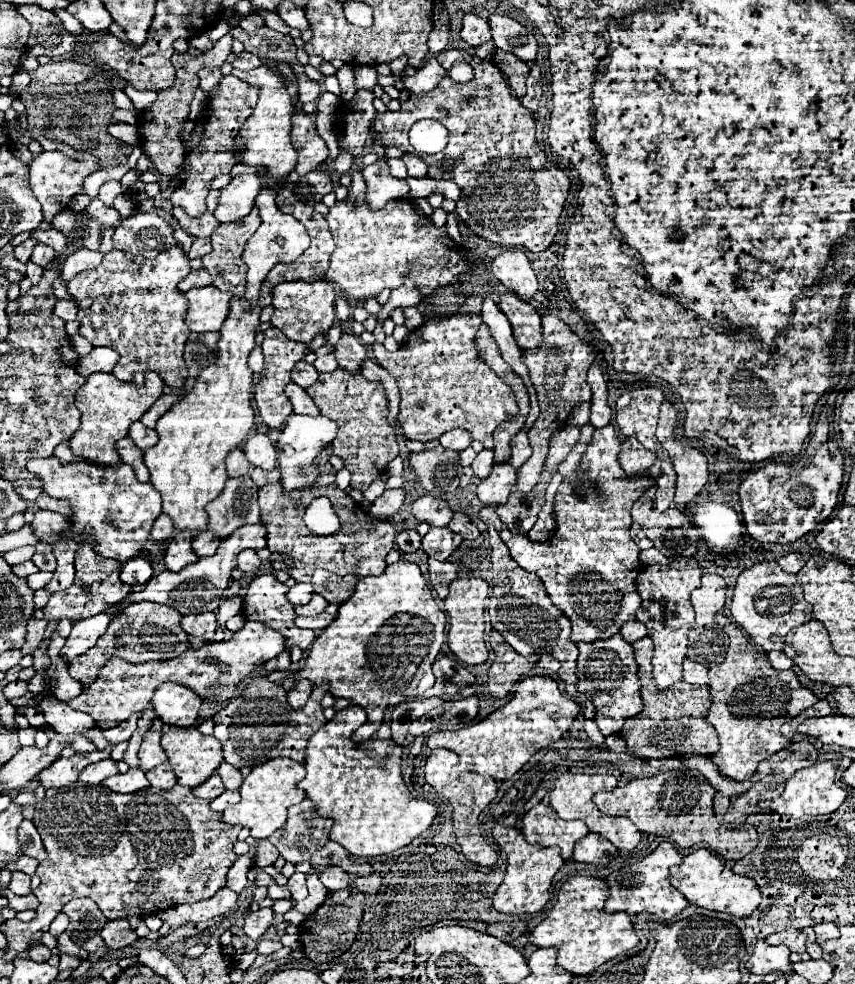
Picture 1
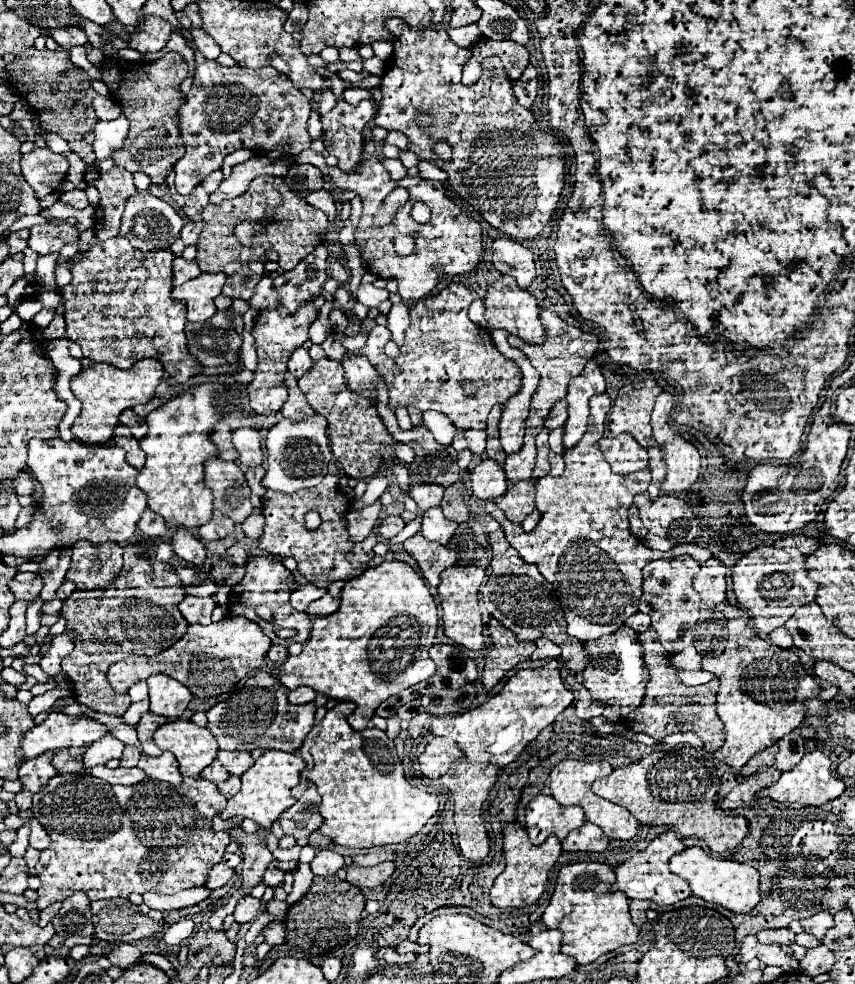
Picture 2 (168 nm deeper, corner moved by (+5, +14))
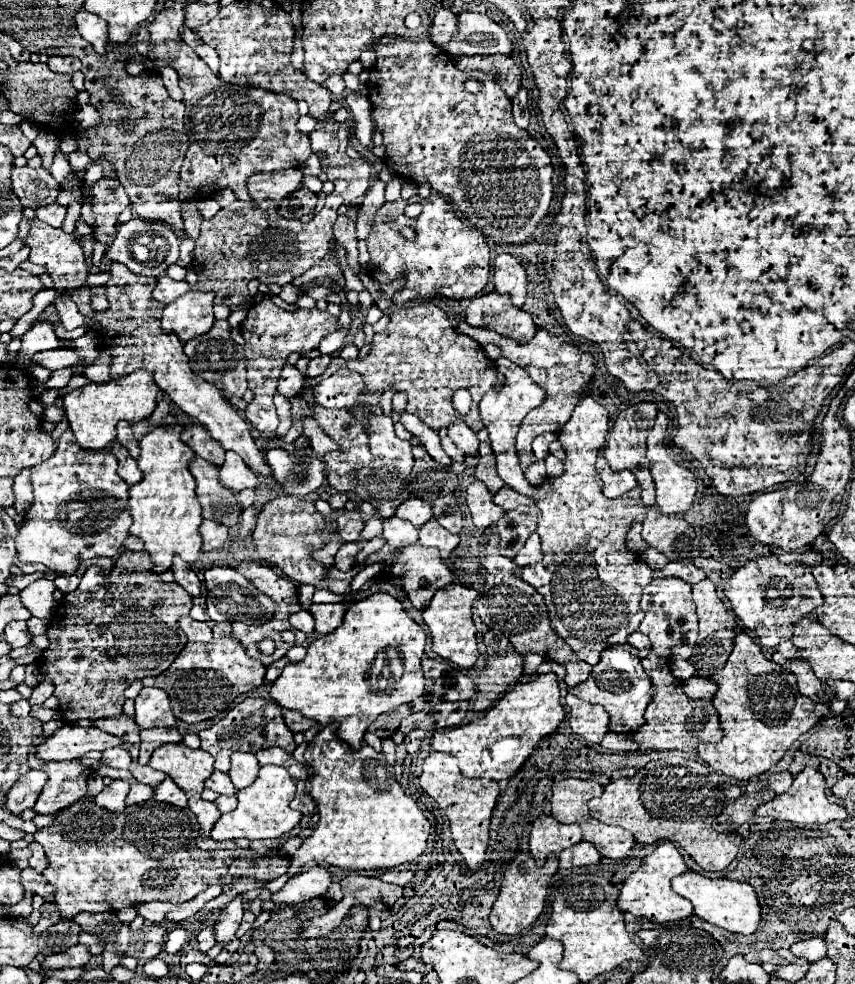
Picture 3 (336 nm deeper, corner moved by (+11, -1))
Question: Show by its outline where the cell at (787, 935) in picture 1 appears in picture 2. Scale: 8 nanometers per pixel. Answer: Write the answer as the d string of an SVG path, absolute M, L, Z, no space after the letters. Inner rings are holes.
M767 929L767 931L759 931L755 937L759 939L759 943L791 945L795 939L795 933L791 929Z

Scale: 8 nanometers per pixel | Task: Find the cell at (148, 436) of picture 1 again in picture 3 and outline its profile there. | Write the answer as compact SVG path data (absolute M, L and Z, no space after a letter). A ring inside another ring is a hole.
M119 422L119 424L117 424L117 442L121 442L121 444L129 450L129 454L131 454L133 458L139 456L139 442L133 438L131 426L129 426L127 422Z

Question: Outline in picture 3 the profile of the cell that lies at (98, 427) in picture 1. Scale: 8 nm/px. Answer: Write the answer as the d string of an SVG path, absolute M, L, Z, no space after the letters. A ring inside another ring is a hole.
M137 370L129 376L97 384L89 382L83 388L77 388L73 392L67 392L63 396L63 408L69 418L69 426L75 432L77 444L83 450L101 450L107 444L115 440L115 426L119 420L127 420L129 424L137 424L139 420L145 420L157 404L157 392L159 386L153 380L153 372Z

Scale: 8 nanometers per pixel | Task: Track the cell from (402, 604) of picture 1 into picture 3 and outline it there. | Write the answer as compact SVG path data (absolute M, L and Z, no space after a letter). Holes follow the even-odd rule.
M377 592L359 602L353 602L347 608L341 626L331 634L313 640L299 664L287 664L281 676L273 682L269 694L279 706L299 710L303 716L313 718L319 724L339 722L337 736L353 750L357 750L361 748L369 724L379 714L395 710L399 704L423 696L423 648L425 632L421 632L417 622L413 622L409 612L403 608L403 602L389 596L387 592ZM387 648L399 650L399 658L405 668L399 680L393 676L385 678L375 670L375 658Z

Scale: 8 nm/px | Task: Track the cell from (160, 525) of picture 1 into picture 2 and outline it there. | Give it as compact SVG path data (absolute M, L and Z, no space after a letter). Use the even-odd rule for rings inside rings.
M145 511L143 513L143 517L139 519L139 525L137 525L145 535L149 535L149 537L165 537L167 535L167 525L165 525L165 521L159 517L159 515L155 515L153 511Z

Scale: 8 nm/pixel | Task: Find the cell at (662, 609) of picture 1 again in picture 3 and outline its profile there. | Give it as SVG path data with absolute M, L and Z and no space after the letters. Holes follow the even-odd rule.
M657 578L643 588L641 610L645 618L639 626L643 634L651 638L651 652L661 658L689 658L697 640L697 612L691 600L691 584L681 578Z

